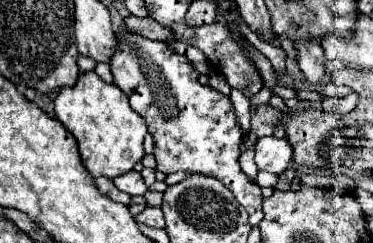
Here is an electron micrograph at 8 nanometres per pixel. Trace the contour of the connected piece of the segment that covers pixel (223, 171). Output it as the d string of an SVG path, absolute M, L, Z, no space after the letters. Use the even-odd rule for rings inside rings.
M131 31L119 37L119 49L111 59L111 73L115 77L115 85L129 95L131 107L147 121L149 133L155 137L155 169L165 175L175 171L211 173L233 191L235 199L247 209L251 227L257 227L263 219L263 195L261 187L249 181L239 167L237 159L241 155L239 143L243 141L243 131L237 123L229 97L201 85L197 81L199 75L195 67L183 55L169 49L167 43L151 41ZM171 99L175 101L175 109L165 115L161 105Z

